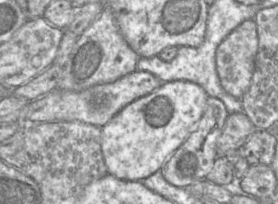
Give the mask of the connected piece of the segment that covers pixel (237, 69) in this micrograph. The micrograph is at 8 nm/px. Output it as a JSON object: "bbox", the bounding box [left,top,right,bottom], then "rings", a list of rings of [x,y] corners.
{"bbox":[216,19,258,99],"rings":[[[248,19],[235,28],[217,47],[216,69],[224,90],[241,99],[248,90],[258,52],[257,25]]]}

